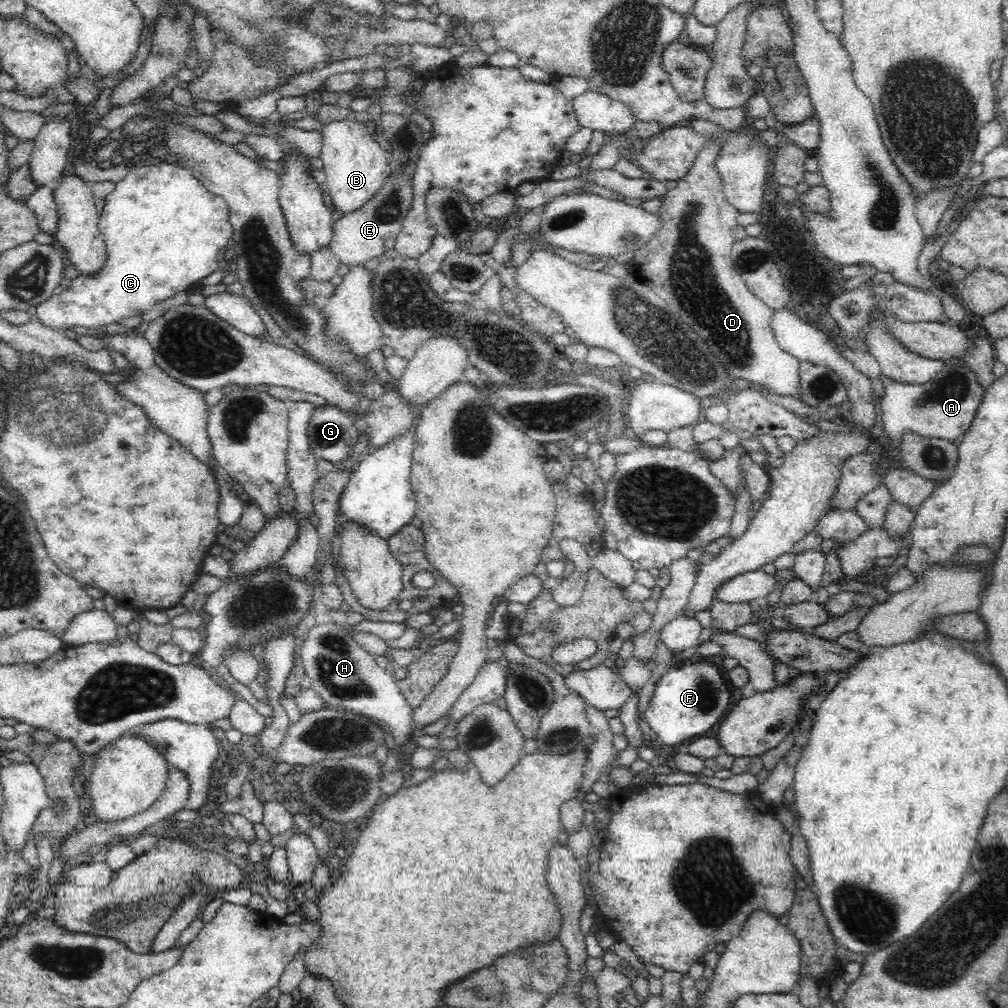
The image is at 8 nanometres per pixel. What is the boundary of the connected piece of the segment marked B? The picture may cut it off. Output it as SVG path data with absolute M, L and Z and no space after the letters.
M354 120L330 122L320 132L320 139L321 134L326 134L326 144L320 156L326 175L324 186L331 196L332 208L341 210L344 215L350 214L382 188L389 174L388 153L370 138L370 132L364 124L356 124Z

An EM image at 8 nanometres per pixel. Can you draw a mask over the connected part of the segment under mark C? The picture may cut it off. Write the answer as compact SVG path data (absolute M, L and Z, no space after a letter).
M158 164L158 166L148 166L148 168L146 166L140 166L134 172L130 172L124 180L117 182L116 190L113 190L105 197L105 205L99 218L99 229L104 235L107 250L105 266L101 268L101 271L97 272L97 275L79 275L72 281L70 288L67 288L65 292L62 292L59 296L52 296L46 302L35 307L33 309L33 315L42 324L62 332L70 330L70 328L76 328L76 326L80 326L80 328L98 329L101 326L106 326L106 324L114 324L118 320L126 320L126 318L138 316L138 312L144 314L156 302L165 301L179 292L189 292L205 276L219 270L218 254L223 252L222 249L228 244L228 240L233 235L233 228L229 221L229 206L225 203L225 200L221 196L210 192L205 186L202 186L201 181L193 175L192 169L176 164Z

